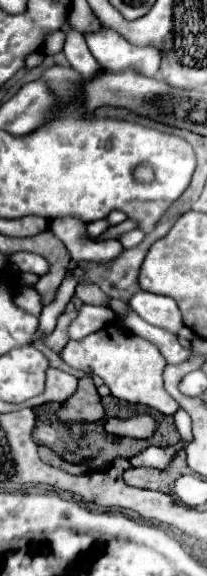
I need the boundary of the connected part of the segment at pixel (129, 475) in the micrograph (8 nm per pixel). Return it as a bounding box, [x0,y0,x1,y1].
[123,454,189,494]

